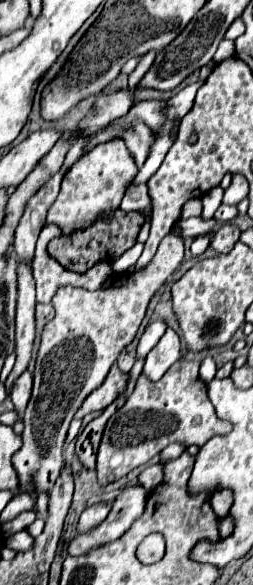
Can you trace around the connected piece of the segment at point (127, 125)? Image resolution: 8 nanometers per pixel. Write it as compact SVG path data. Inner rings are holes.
M134 120L134 122L124 122L118 126L110 126L104 132L96 132L94 136L90 136L90 140L86 142L84 154L88 154L94 146L110 142L114 138L122 138L136 162L136 166L140 168L144 164L144 160L148 158L148 148L152 146L152 130L142 122L142 120Z

